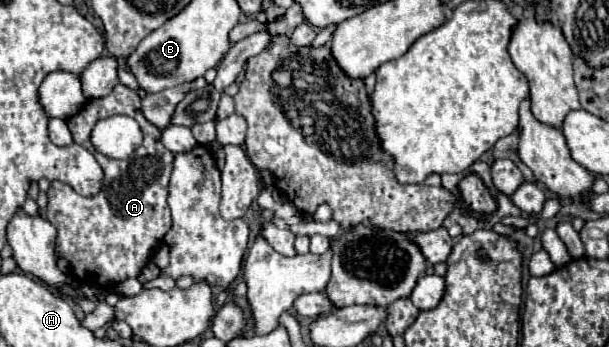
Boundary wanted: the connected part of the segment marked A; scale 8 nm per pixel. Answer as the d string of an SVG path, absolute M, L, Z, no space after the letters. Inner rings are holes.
M118 84L108 96L102 98L88 98L86 104L82 106L82 110L78 114L74 114L72 118L68 118L68 126L74 134L74 142L84 146L86 150L90 150L94 154L94 158L98 160L98 164L104 170L104 188L96 194L96 196L80 196L76 194L68 184L64 182L52 182L48 194L48 210L46 210L46 218L54 224L54 228L58 230L58 238L56 238L56 250L60 254L64 254L70 260L72 272L76 274L76 278L84 284L90 286L114 286L126 278L136 278L144 266L154 258L156 250L162 246L164 236L168 234L170 226L172 226L172 218L170 218L170 208L166 204L168 198L168 178L172 172L172 162L174 162L174 154L168 152L168 148L162 144L160 136L162 130L156 128L154 124L150 124L142 112L140 112L140 98L136 92L128 90L126 86ZM114 114L124 114L134 118L142 132L144 132L144 142L140 148L134 150L134 154L128 160L112 160L108 156L102 156L100 152L96 152L96 148L90 144L90 130L92 124L104 116L114 116Z

